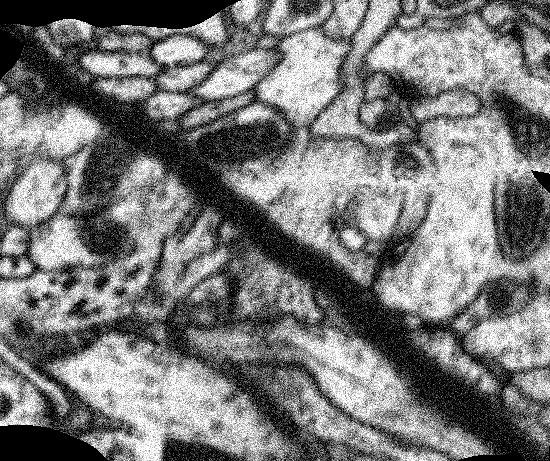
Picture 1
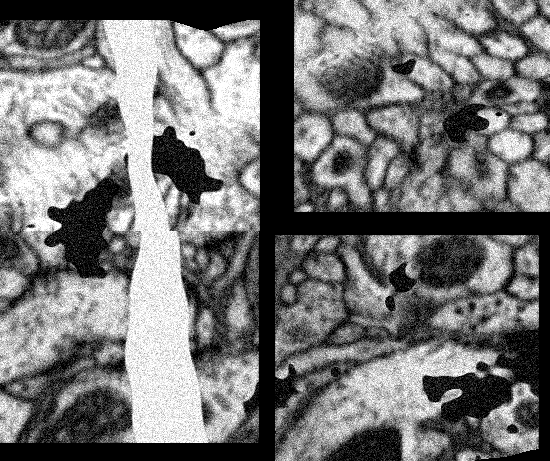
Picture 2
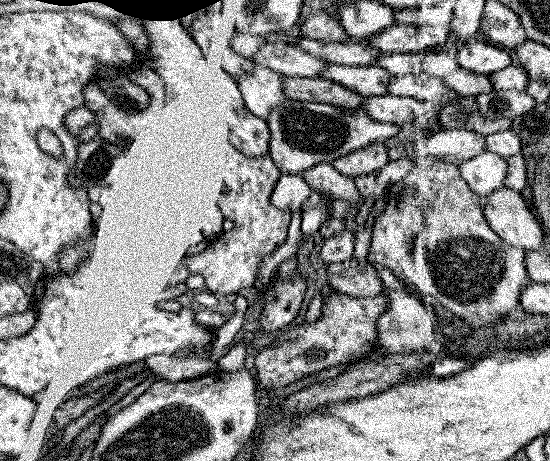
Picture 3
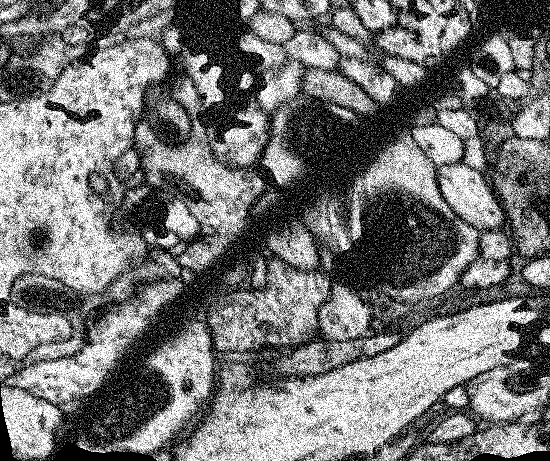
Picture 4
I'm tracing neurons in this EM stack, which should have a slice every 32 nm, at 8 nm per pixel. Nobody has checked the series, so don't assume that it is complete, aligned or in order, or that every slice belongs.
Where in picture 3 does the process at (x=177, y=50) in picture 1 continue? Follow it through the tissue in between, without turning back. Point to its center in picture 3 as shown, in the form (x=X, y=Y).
(x=363, y=19)

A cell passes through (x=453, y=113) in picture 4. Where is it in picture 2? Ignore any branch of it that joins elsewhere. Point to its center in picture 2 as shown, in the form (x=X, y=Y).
(x=530, y=123)

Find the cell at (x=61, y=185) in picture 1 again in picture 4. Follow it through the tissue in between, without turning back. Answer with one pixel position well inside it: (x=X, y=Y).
(x=465, y=188)

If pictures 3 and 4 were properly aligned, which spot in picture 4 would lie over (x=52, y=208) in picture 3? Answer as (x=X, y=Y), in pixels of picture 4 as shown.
(x=100, y=248)

